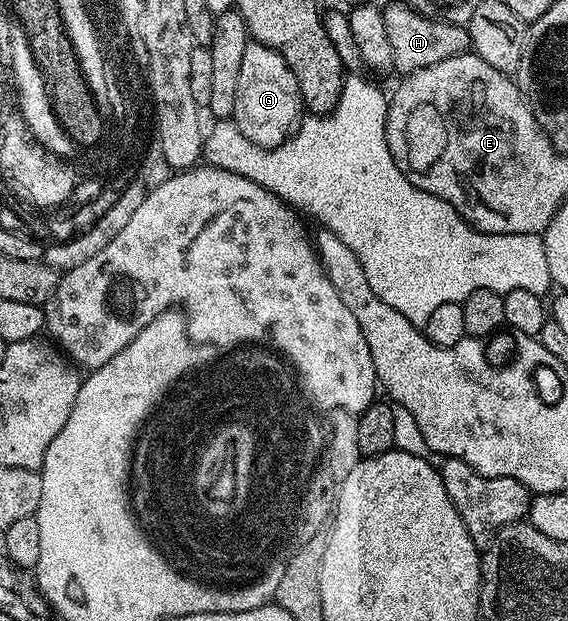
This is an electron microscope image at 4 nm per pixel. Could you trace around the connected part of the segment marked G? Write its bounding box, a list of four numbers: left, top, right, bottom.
[232,42,304,150]

